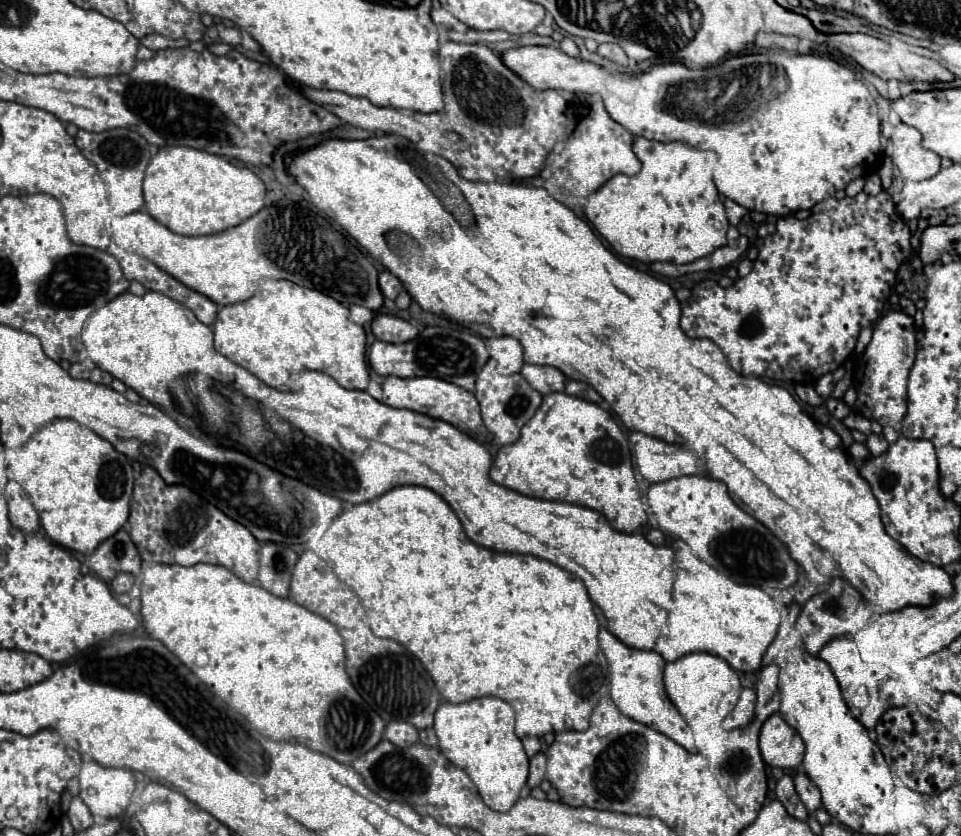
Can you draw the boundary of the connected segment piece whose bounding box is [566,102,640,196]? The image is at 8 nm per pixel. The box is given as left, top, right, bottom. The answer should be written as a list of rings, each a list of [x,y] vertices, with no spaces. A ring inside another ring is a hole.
[[[594,102],[590,114],[580,120],[580,124],[566,142],[566,154],[568,168],[572,168],[572,174],[578,178],[580,196],[588,196],[618,172],[632,176],[640,170],[640,162],[632,152],[632,134],[608,116],[602,102]]]

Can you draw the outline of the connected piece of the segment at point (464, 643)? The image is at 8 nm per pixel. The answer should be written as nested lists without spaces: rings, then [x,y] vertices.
[[[422,486],[392,488],[376,500],[352,506],[350,510],[342,512],[332,522],[324,522],[322,510],[314,510],[314,516],[316,516],[316,520],[314,520],[312,528],[302,536],[298,558],[306,550],[324,558],[334,568],[338,578],[344,584],[348,584],[362,600],[362,606],[368,610],[372,632],[380,638],[392,638],[392,640],[400,642],[402,646],[406,646],[426,666],[426,670],[430,672],[430,676],[436,682],[444,700],[448,700],[452,704],[462,704],[462,702],[482,698],[482,696],[496,696],[500,700],[506,700],[516,710],[516,720],[518,720],[516,736],[518,738],[524,738],[524,736],[538,736],[540,738],[548,732],[558,734],[558,732],[566,732],[566,730],[576,730],[576,732],[588,730],[590,714],[592,714],[594,706],[600,702],[600,698],[604,696],[604,690],[608,688],[608,662],[606,662],[606,656],[602,654],[600,644],[598,644],[600,624],[598,624],[596,614],[594,614],[594,604],[588,596],[584,582],[578,576],[550,564],[548,560],[540,560],[536,556],[502,554],[502,552],[492,552],[488,548],[476,546],[464,534],[462,524],[456,518],[456,514],[452,512],[452,508],[436,492],[422,488]]]

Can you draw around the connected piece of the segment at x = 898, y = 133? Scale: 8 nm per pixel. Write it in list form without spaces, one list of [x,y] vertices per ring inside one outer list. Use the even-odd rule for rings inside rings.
[[[906,124],[896,126],[892,134],[894,142],[894,164],[900,168],[902,176],[914,182],[932,178],[940,170],[940,156],[922,146],[922,134]]]

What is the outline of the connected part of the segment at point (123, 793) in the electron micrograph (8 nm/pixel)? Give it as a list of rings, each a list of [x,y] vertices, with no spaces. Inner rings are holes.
[[[84,760],[80,770],[80,798],[94,816],[118,818],[126,812],[136,778],[126,768],[106,768],[94,760]]]

